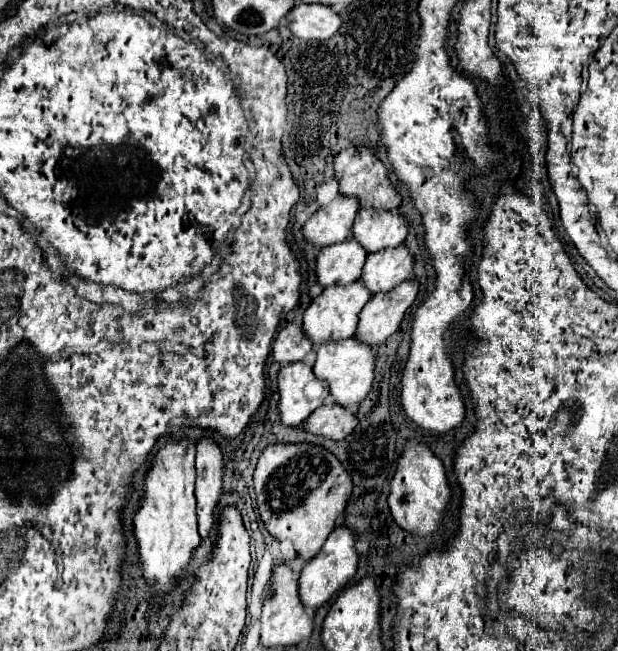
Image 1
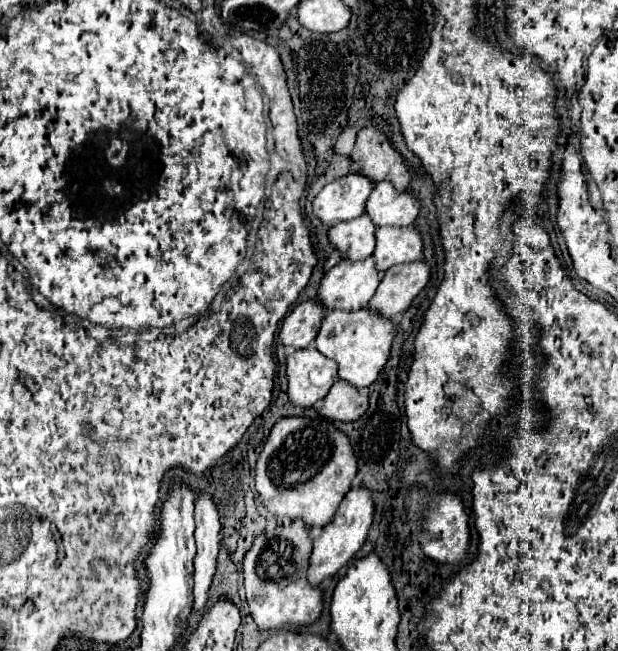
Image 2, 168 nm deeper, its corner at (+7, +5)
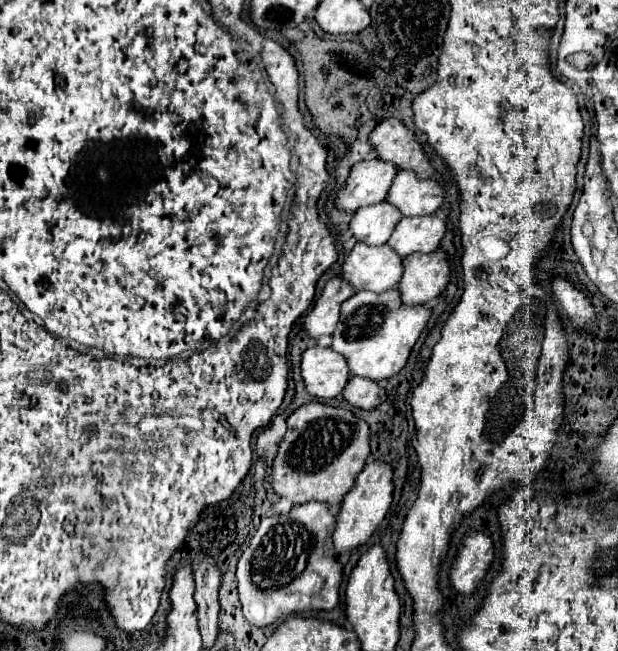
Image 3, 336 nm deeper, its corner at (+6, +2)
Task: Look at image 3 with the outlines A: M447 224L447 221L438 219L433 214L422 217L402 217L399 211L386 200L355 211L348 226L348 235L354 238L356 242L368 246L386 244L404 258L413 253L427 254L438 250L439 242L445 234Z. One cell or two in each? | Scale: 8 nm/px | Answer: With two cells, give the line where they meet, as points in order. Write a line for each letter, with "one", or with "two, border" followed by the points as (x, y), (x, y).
A: two, border (402, 217), (392, 229), (386, 243)

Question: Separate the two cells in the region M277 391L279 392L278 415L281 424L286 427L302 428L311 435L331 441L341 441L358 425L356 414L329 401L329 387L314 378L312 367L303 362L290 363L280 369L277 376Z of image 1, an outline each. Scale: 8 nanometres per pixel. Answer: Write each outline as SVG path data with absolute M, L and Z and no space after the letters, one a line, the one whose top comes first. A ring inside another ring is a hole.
M303 362L290 363L280 369L277 391L280 422L295 429L300 428L315 409L329 401L329 387L314 378L312 367Z
M327 401L303 420L300 428L306 433L331 441L341 441L358 425L358 417L344 407Z

